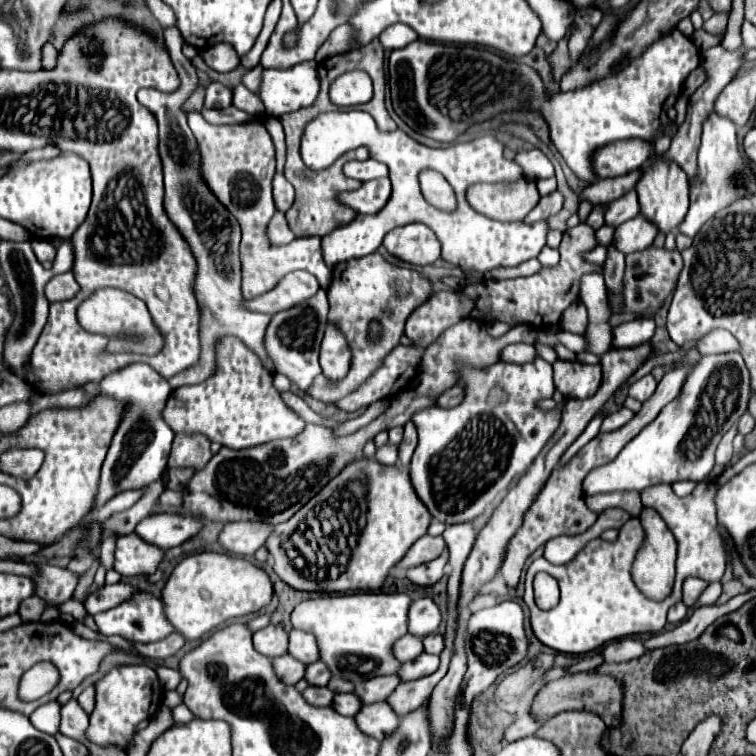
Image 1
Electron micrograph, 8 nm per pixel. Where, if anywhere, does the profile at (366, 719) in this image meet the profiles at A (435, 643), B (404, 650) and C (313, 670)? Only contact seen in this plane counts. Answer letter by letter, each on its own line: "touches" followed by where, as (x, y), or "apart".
A: apart
B: apart
C: apart

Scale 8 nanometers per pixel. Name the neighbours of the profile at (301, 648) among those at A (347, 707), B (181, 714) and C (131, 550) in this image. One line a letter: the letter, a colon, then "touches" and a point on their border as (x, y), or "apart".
A: apart
B: apart
C: apart

